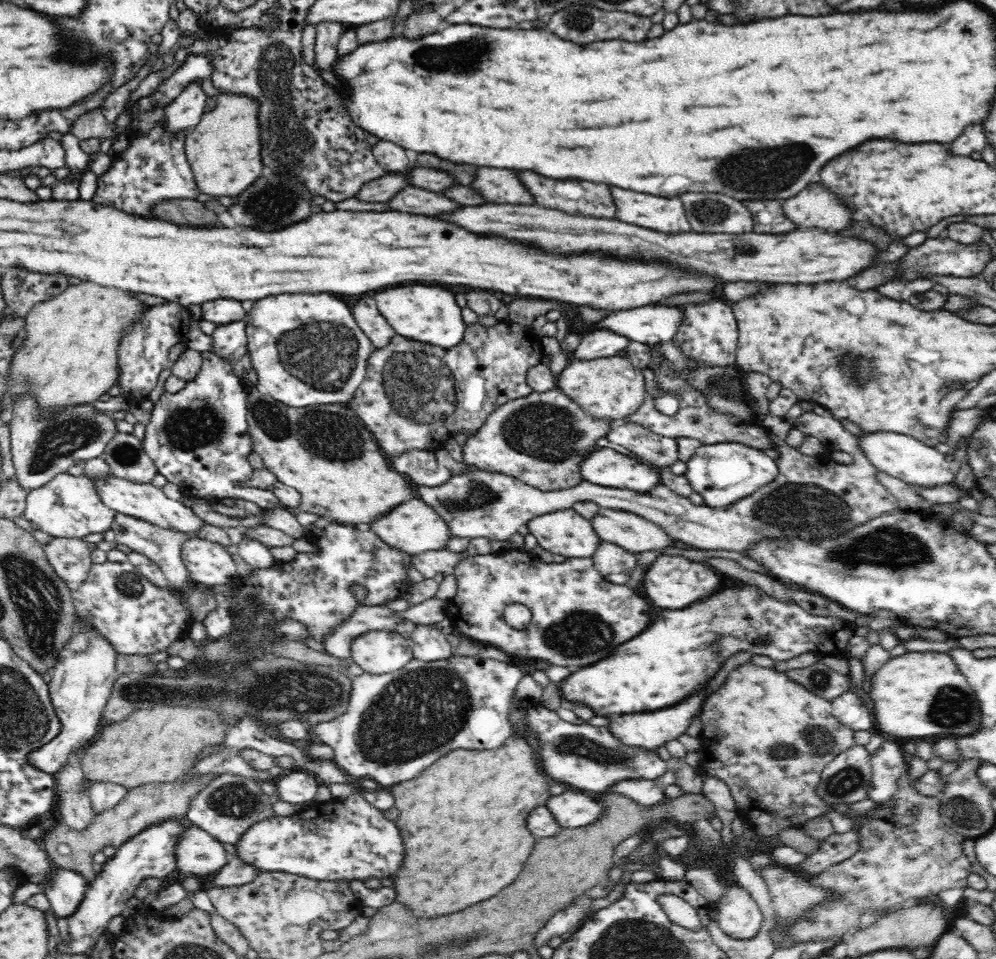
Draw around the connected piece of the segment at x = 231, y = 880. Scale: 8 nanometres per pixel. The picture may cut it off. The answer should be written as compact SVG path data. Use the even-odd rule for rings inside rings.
M236 854L230 856L226 866L220 872L216 872L206 884L208 884L208 887L210 885L232 887L250 884L260 876L262 871L261 868L244 861L242 857L238 857L238 854Z

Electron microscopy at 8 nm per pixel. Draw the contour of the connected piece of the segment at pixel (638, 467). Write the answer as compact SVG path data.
M600 447L599 450L592 452L590 456L587 456L583 460L580 470L584 481L597 484L601 487L627 489L628 491L636 492L650 492L652 488L662 484L660 470L664 470L664 467L658 467L652 463L648 464L648 461L640 462L634 456L622 454L622 452L617 452L612 448Z

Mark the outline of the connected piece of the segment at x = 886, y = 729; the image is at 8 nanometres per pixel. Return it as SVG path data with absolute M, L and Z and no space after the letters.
M910 652L903 656L891 658L870 677L870 700L874 706L874 718L881 734L905 741L920 739L924 736L943 734L944 737L971 735L980 729L979 704L964 676L959 673L950 657L940 652Z

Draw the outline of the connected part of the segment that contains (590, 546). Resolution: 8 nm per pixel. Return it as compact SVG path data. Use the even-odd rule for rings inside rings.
M573 508L557 510L543 516L536 516L527 525L529 533L532 534L538 546L552 555L562 555L566 558L589 558L595 556L603 542L596 533L591 519L581 516Z

